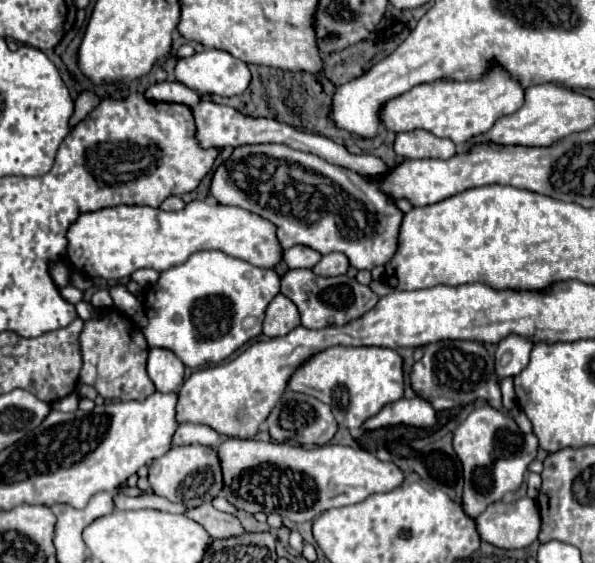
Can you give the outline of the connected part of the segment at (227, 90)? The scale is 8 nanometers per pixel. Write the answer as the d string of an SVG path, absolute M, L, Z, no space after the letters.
M202 50L200 54L180 58L174 68L174 76L178 82L186 84L188 88L196 90L198 94L216 94L216 96L242 94L250 84L248 66L242 60L230 56L228 52L222 52L222 50Z

